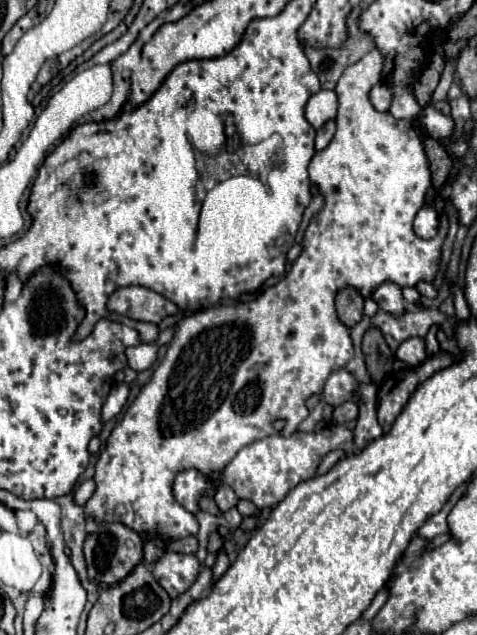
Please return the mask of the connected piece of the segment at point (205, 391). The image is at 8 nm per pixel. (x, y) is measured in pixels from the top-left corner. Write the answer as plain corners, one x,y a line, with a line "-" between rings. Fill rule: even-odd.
372,50
368,52
362,60
358,60
356,64
348,66
342,74
342,78
336,84
336,94
338,94
338,116
336,116
336,134
332,138
332,142
314,154
312,162
310,162
310,180
312,184
316,184
320,188
320,192
326,198
324,208
318,212
318,216
312,218
304,240
302,240
302,254
296,258
296,262
292,264
290,272
286,274
286,278
274,286
270,286
260,298
252,300
252,302
240,302
240,304
232,304
232,306
214,306
208,310
200,310
194,312
182,320
176,322
174,326
174,338
168,344
168,352
164,356
164,360
158,364
158,368
154,370
150,382
140,390
140,394
136,396
136,400
130,404
128,412
124,414
122,422
116,424
116,428
112,430
108,442
106,442
106,450
100,454
98,464
96,464
96,474
94,474
94,482
96,482
96,490
92,494
92,498
86,502
84,512
86,516
90,516
92,522
122,522
130,528
134,528
138,534
144,534
148,530
156,532
160,538
170,540
170,538
184,538
190,534
198,532
198,522
194,518
194,514
190,514
188,510
184,510
172,494
172,480
178,472
186,470
186,468
196,468
198,472
206,474
212,470
222,470
246,444
252,444
260,438
266,438
270,434
274,434
276,430
272,428
272,422
276,418
284,418
286,420
286,428
284,428
284,436
292,436
298,428
298,424
308,416
306,410
306,398
312,396
314,392
322,392
326,378
330,376
330,372
342,368
348,364
348,360
354,358
354,350
352,350
352,338
350,338
350,330
348,326
344,326
334,310
334,296
336,290
340,286
378,286
384,280
390,280
398,286
416,286
420,280
432,282
438,270
438,260
440,260
440,250
442,250
442,242
446,238
448,232
448,216
443,213
439,218
439,231
432,240
422,240
414,234
412,230
412,220
416,216
416,212
420,210
420,206
424,204
424,196
430,192
432,184
430,184
430,162
426,158
424,152
424,144
420,138
420,130
418,124
414,120
396,120
394,116
390,116
390,112
378,112
370,100
368,100
368,92
374,84
378,84
378,76
382,74
384,68
384,56
380,50

